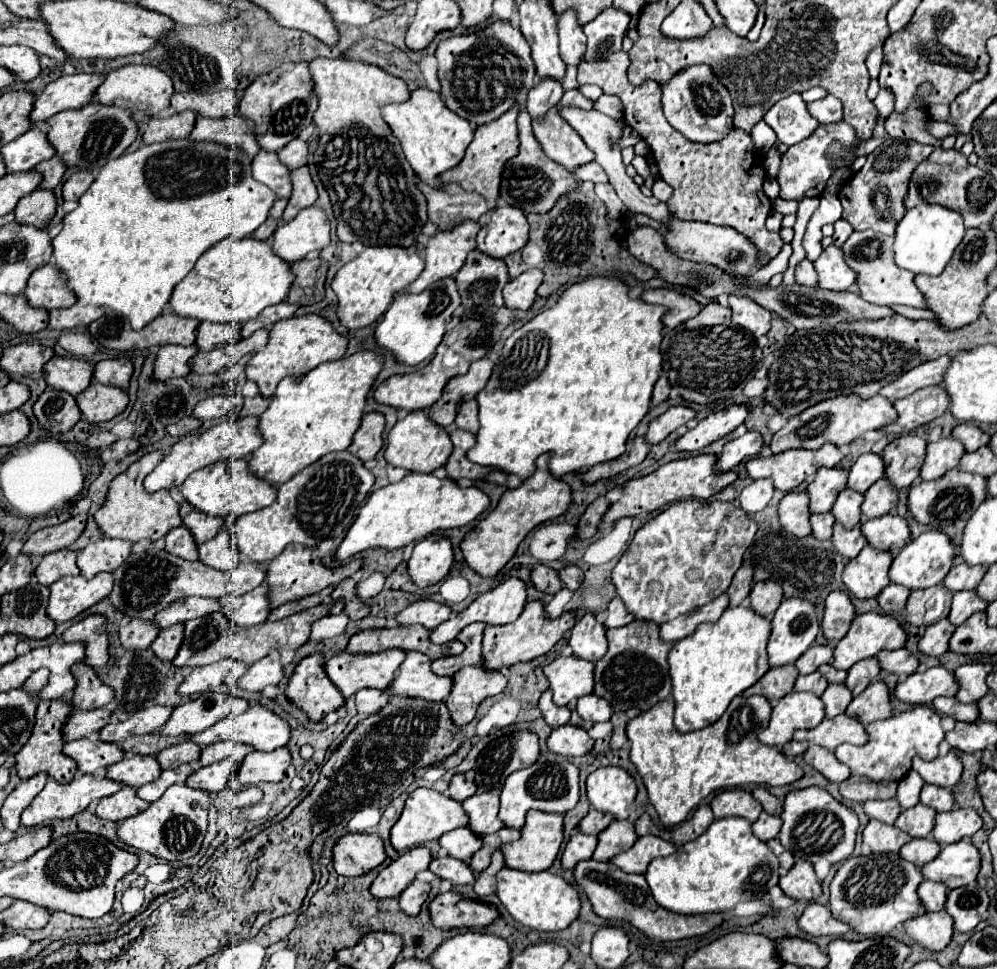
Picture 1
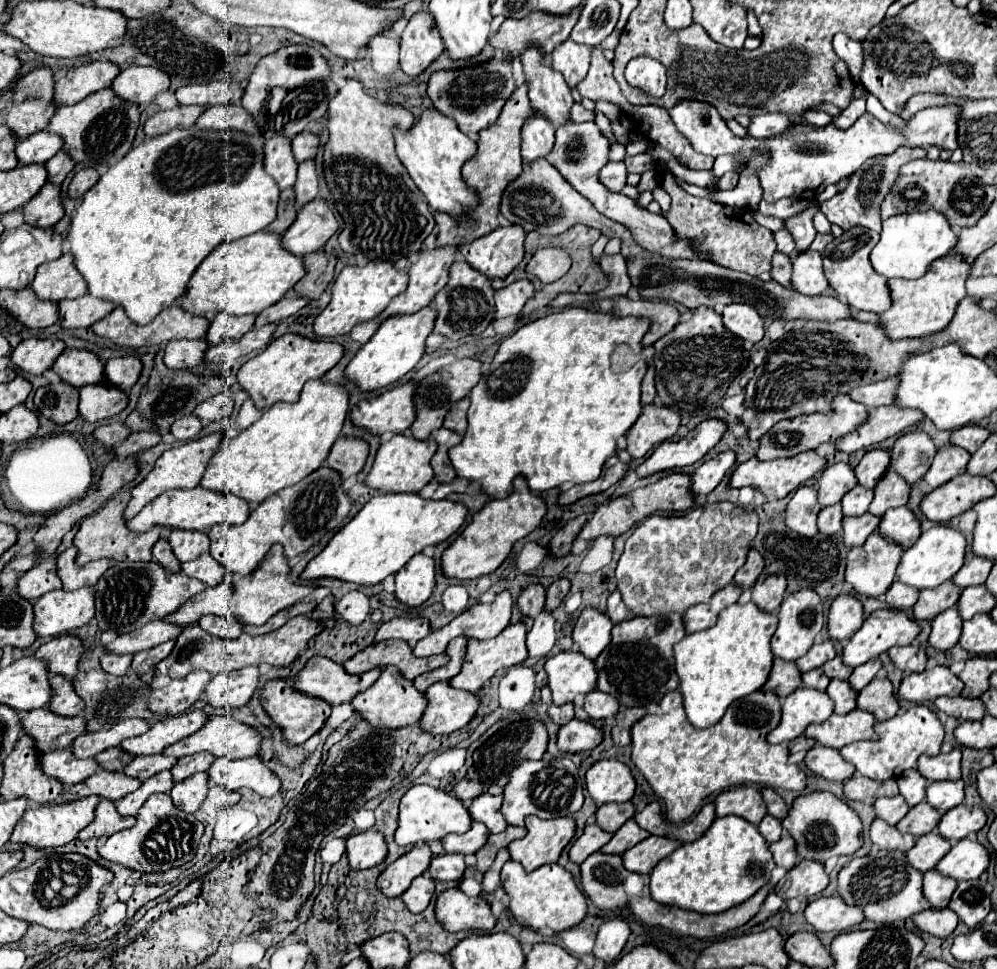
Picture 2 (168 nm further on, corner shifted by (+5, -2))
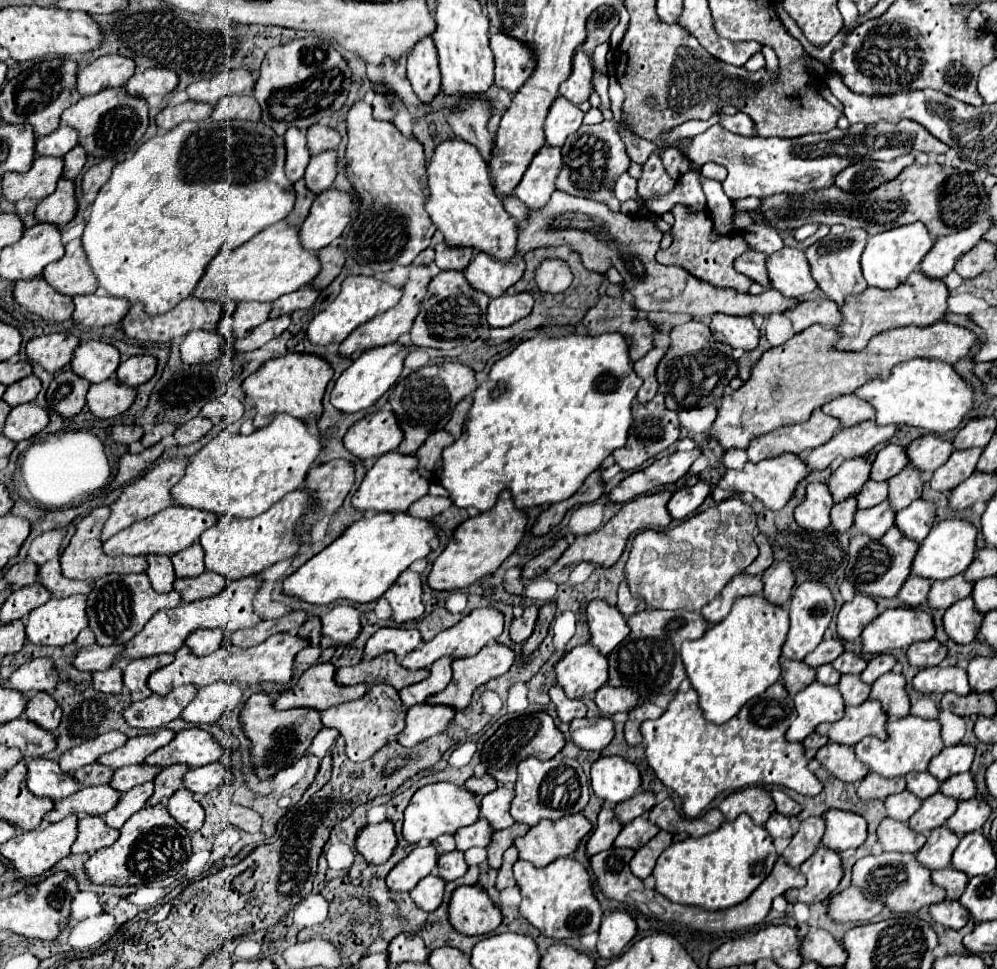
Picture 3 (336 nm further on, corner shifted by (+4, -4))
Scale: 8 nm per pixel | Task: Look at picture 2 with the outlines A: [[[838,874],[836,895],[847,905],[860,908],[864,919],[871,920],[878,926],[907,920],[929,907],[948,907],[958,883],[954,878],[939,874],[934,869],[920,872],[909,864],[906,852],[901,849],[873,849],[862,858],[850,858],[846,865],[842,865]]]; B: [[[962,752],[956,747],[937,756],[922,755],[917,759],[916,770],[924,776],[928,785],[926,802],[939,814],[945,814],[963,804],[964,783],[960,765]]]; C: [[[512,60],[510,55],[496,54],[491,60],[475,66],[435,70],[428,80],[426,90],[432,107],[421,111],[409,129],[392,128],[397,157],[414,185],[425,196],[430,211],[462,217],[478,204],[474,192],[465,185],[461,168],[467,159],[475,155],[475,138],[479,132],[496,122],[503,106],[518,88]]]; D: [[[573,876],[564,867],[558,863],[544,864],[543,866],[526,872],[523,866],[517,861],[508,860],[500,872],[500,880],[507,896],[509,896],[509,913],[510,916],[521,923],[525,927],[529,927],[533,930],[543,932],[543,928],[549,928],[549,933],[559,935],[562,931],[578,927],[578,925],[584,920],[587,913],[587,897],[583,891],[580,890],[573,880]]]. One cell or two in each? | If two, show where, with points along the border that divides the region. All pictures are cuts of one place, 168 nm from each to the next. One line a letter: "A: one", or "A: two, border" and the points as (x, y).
A: two, border (923, 873), (921, 891), (930, 906)
B: two, border (960, 779), (933, 780), (928, 783)
C: two, border (432, 107), (434, 106), (450, 117), (459, 128), (474, 138)
D: one

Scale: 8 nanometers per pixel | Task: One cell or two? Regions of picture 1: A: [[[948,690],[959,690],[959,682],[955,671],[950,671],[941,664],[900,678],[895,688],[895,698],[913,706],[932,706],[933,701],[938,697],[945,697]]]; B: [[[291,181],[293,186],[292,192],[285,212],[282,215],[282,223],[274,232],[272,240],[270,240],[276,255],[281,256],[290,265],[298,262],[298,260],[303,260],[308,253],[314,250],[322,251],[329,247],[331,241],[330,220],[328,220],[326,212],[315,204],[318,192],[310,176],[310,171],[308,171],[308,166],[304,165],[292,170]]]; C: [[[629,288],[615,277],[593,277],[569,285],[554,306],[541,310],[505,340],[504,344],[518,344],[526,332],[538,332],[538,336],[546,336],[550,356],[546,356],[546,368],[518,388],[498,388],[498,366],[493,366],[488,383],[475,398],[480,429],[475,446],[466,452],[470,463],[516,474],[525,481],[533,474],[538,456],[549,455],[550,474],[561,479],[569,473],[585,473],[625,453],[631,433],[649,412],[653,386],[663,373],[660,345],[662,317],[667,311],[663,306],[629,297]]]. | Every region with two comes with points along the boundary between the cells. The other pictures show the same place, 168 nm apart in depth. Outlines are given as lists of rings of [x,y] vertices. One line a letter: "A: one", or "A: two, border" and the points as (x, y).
A: one
B: two, border (314, 202), (312, 205), (304, 207), (292, 219), (282, 222)
C: one

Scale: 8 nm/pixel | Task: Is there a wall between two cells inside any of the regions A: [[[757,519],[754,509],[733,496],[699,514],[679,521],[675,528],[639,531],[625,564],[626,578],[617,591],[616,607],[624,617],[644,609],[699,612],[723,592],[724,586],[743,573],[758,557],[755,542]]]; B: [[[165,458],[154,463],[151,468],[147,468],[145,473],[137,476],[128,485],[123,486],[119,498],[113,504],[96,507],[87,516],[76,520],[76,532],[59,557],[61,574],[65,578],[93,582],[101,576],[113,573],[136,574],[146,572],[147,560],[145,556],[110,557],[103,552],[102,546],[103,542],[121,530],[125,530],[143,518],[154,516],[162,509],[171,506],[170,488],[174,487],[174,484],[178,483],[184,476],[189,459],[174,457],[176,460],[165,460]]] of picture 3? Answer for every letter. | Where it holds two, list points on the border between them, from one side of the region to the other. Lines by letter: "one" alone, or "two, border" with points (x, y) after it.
A: two, border (625, 578), (629, 589), (648, 607)
B: two, border (109, 506), (109, 514), (101, 525), (99, 534), (99, 540), (102, 543)

